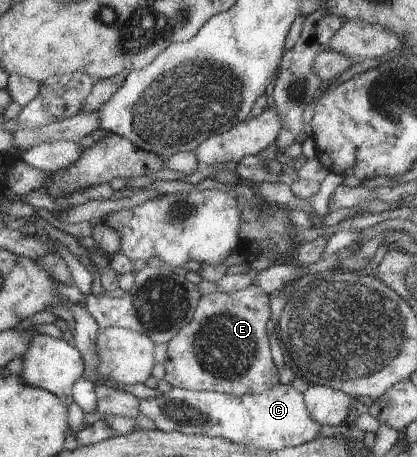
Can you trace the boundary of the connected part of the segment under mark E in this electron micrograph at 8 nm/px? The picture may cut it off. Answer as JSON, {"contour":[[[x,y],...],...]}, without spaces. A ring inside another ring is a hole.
{"contour":[[[248,285],[231,294],[215,291],[201,295],[191,320],[166,342],[167,350],[163,380],[176,389],[188,391],[215,391],[230,395],[259,394],[275,387],[278,372],[269,354],[267,344],[267,320],[269,320],[269,298],[257,286]]]}

